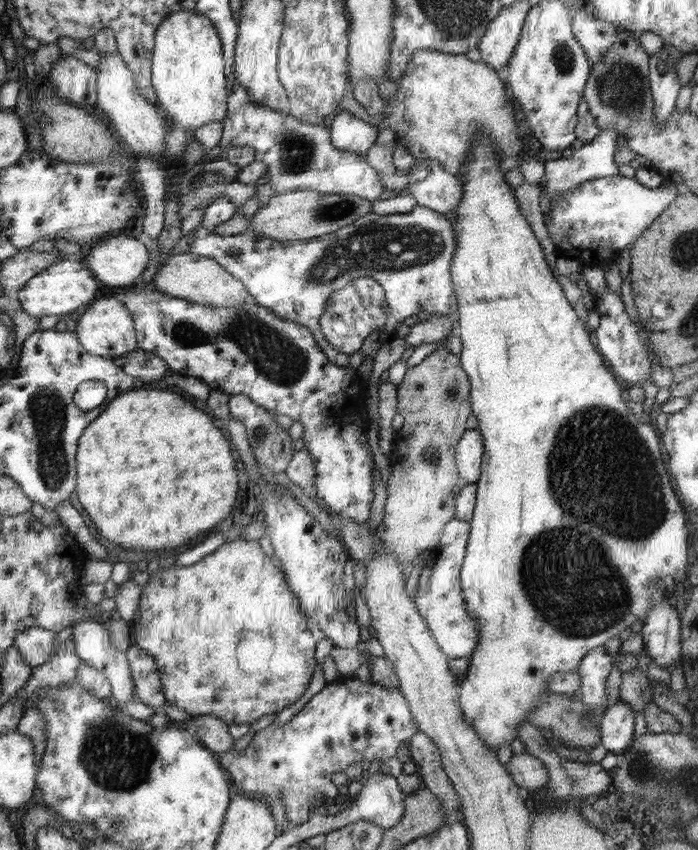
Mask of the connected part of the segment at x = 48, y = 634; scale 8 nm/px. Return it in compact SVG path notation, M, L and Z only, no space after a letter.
M30 627L18 633L13 645L20 651L21 659L28 666L44 665L54 655L56 632L40 627Z

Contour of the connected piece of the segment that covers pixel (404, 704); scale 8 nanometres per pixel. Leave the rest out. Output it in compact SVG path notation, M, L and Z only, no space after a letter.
M352 676L338 677L309 699L288 722L268 725L255 733L242 752L232 746L219 753L219 758L242 792L254 794L269 804L280 799L290 821L288 829L292 829L308 821L310 800L317 794L323 794L329 803L339 795L338 787L332 783L336 772L345 772L352 764L374 760L383 763L396 756L396 748L420 730L412 715L409 701L404 700L399 688L388 690Z

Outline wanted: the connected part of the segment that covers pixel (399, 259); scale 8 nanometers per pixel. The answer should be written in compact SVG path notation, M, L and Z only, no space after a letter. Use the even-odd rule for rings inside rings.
M418 204L405 213L366 213L334 233L303 241L275 244L273 238L264 238L252 231L230 236L200 234L190 242L190 253L210 257L240 278L249 290L251 301L273 310L282 319L308 327L328 355L333 347L320 330L320 318L331 292L357 278L370 277L379 282L389 306L388 321L364 340L360 354L375 356L384 344L396 337L399 324L420 310L456 314L459 306L450 270L456 250L457 236L450 220Z

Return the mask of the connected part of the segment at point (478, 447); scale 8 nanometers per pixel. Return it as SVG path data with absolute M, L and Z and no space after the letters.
M466 429L457 444L457 472L467 483L474 484L481 478L484 461L484 436L478 429Z

